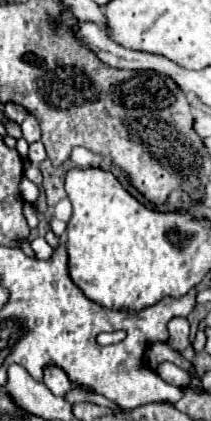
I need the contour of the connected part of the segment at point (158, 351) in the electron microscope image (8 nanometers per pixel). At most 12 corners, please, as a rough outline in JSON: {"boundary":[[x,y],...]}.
{"boundary":[[165,342],[149,348],[149,362],[155,370],[165,360],[191,372],[191,360],[173,352]]}

